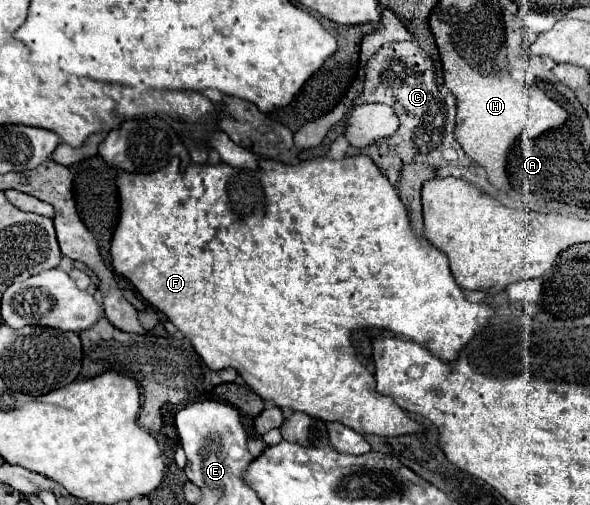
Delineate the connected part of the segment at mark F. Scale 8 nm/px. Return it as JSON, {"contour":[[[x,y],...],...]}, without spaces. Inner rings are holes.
{"contour":[[[351,156],[343,160],[321,158],[321,160],[299,162],[295,166],[281,164],[275,160],[261,160],[259,166],[261,166],[261,172],[247,170],[247,168],[243,170],[233,168],[225,162],[217,166],[191,164],[181,174],[179,160],[173,160],[171,164],[167,164],[165,170],[159,170],[147,176],[119,172],[117,188],[121,196],[121,216],[119,216],[119,224],[111,240],[113,268],[121,276],[129,278],[133,286],[141,292],[141,296],[149,304],[153,304],[157,310],[161,310],[183,332],[183,336],[191,340],[195,352],[203,358],[203,362],[211,370],[221,370],[227,366],[235,368],[245,380],[245,384],[255,394],[259,394],[263,400],[271,400],[279,408],[299,410],[299,412],[305,412],[313,418],[321,418],[327,422],[343,422],[345,426],[357,432],[363,432],[363,434],[405,436],[405,434],[421,432],[423,424],[409,418],[409,414],[403,412],[391,398],[375,394],[373,374],[357,358],[353,358],[357,356],[357,350],[351,344],[351,334],[359,328],[385,328],[385,330],[391,330],[395,334],[401,334],[421,344],[431,354],[451,364],[455,362],[459,352],[473,340],[473,336],[481,332],[485,326],[489,326],[489,320],[495,314],[495,308],[487,304],[473,304],[465,298],[463,290],[459,290],[457,282],[453,280],[447,256],[441,250],[437,250],[433,244],[429,244],[425,236],[415,234],[405,204],[401,202],[399,194],[389,184],[389,180],[381,174],[381,170],[371,162],[371,158],[367,156]]]}

